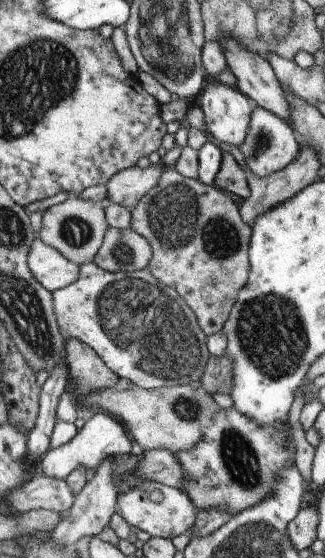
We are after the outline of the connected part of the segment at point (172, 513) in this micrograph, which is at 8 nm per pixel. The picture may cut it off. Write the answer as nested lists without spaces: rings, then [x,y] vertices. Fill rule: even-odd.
[[[143,481],[139,486],[117,494],[115,514],[119,515],[129,526],[149,534],[151,537],[171,539],[193,528],[195,506],[189,502],[187,494],[179,488],[156,481]]]

